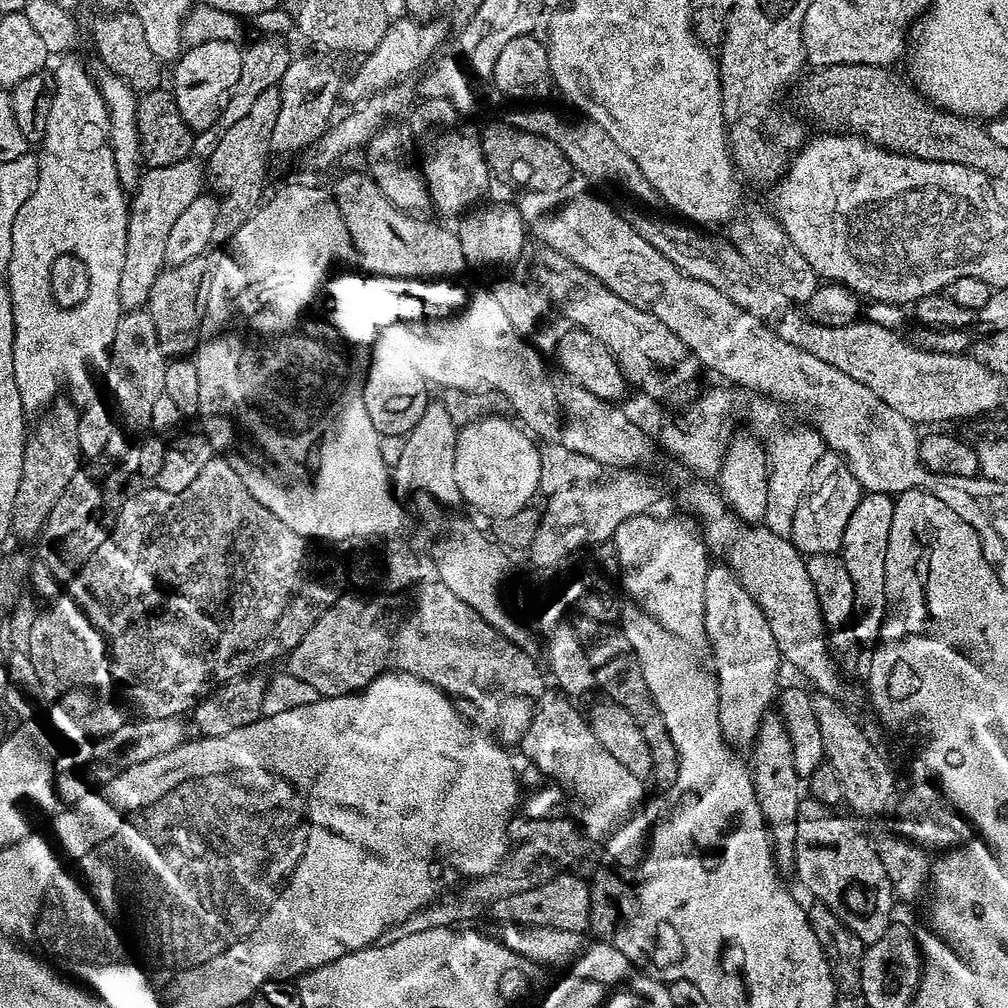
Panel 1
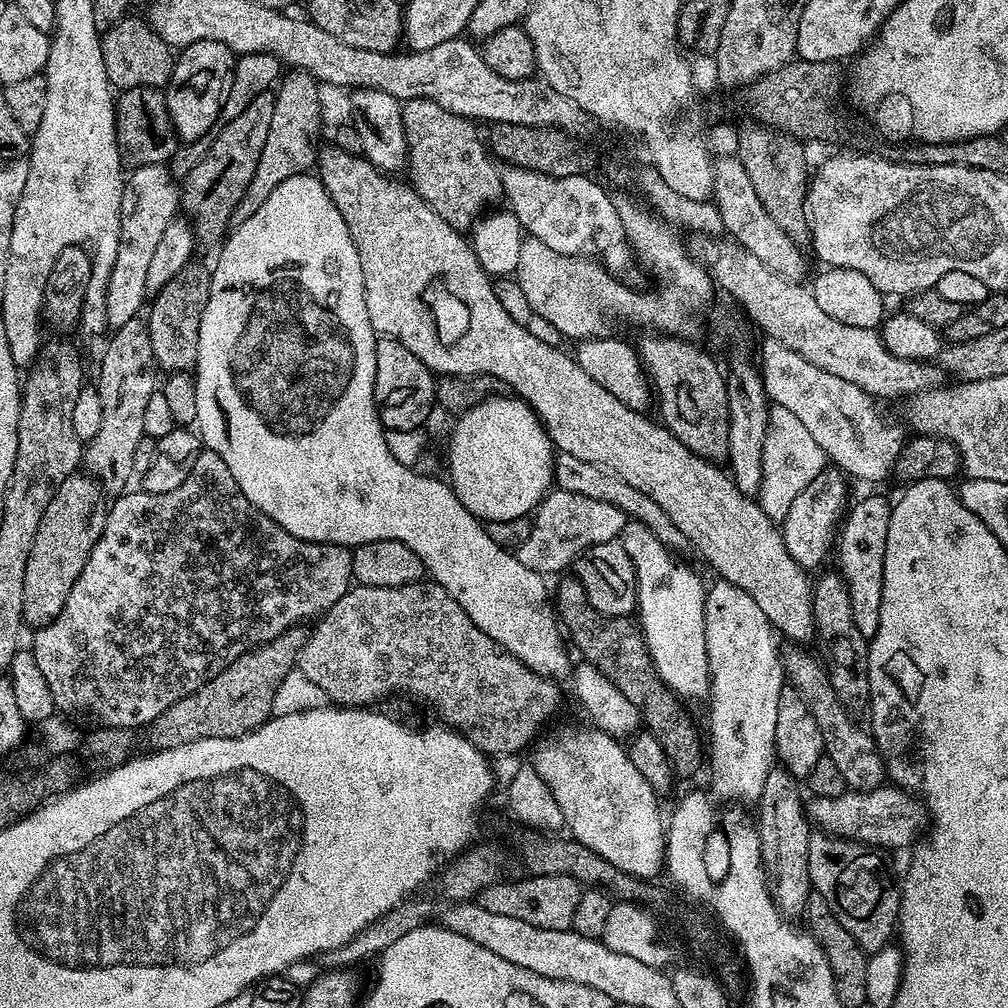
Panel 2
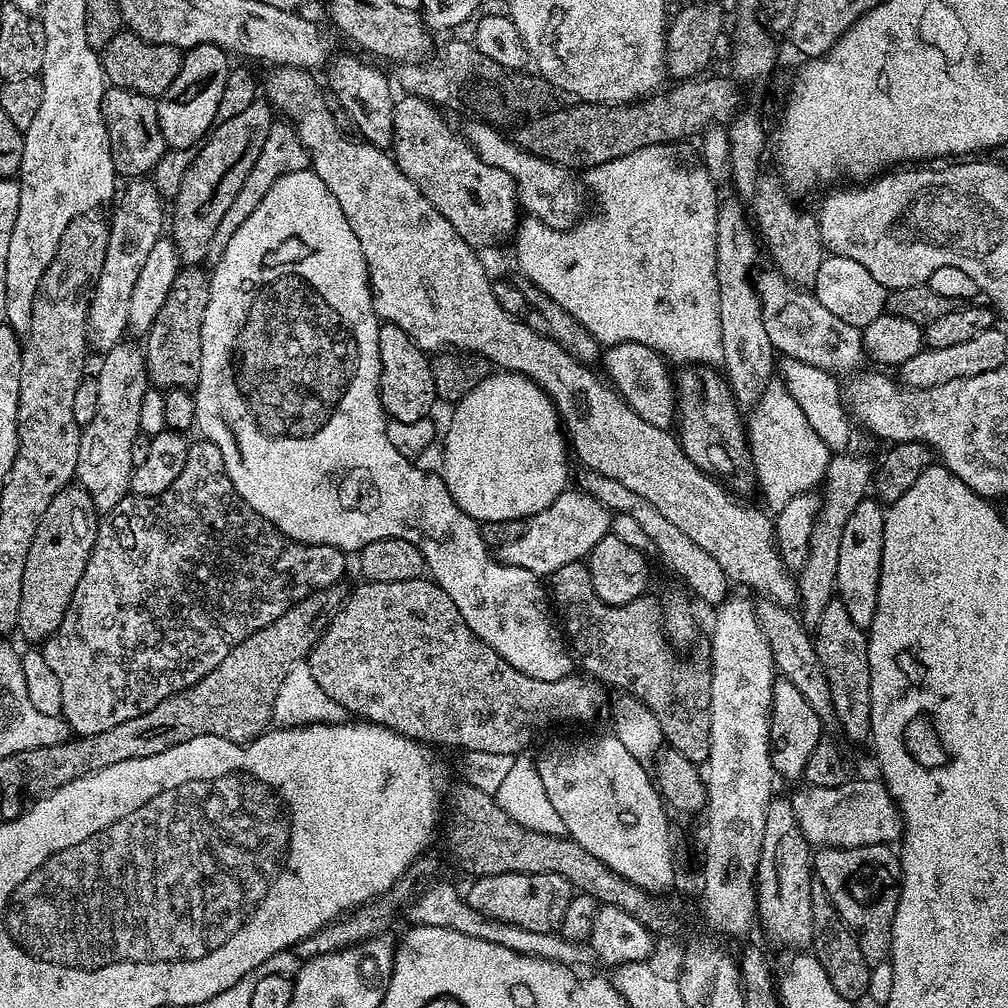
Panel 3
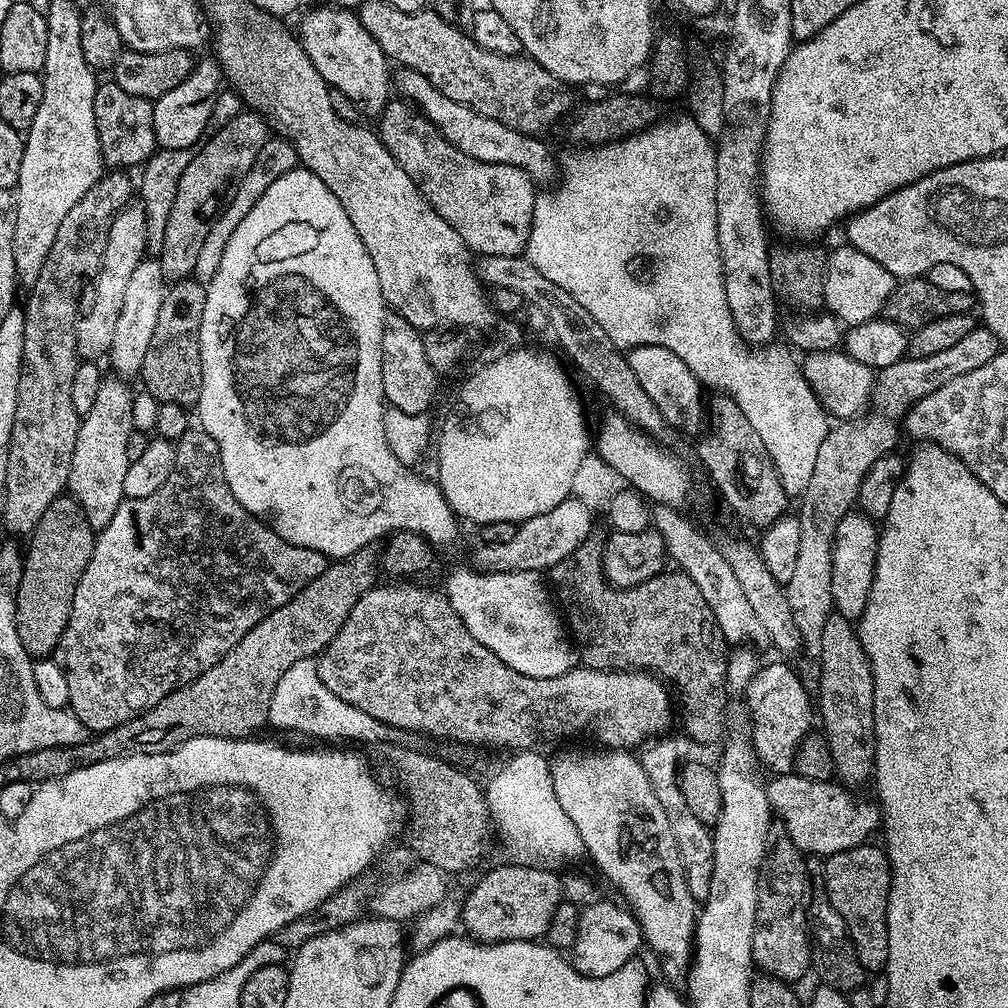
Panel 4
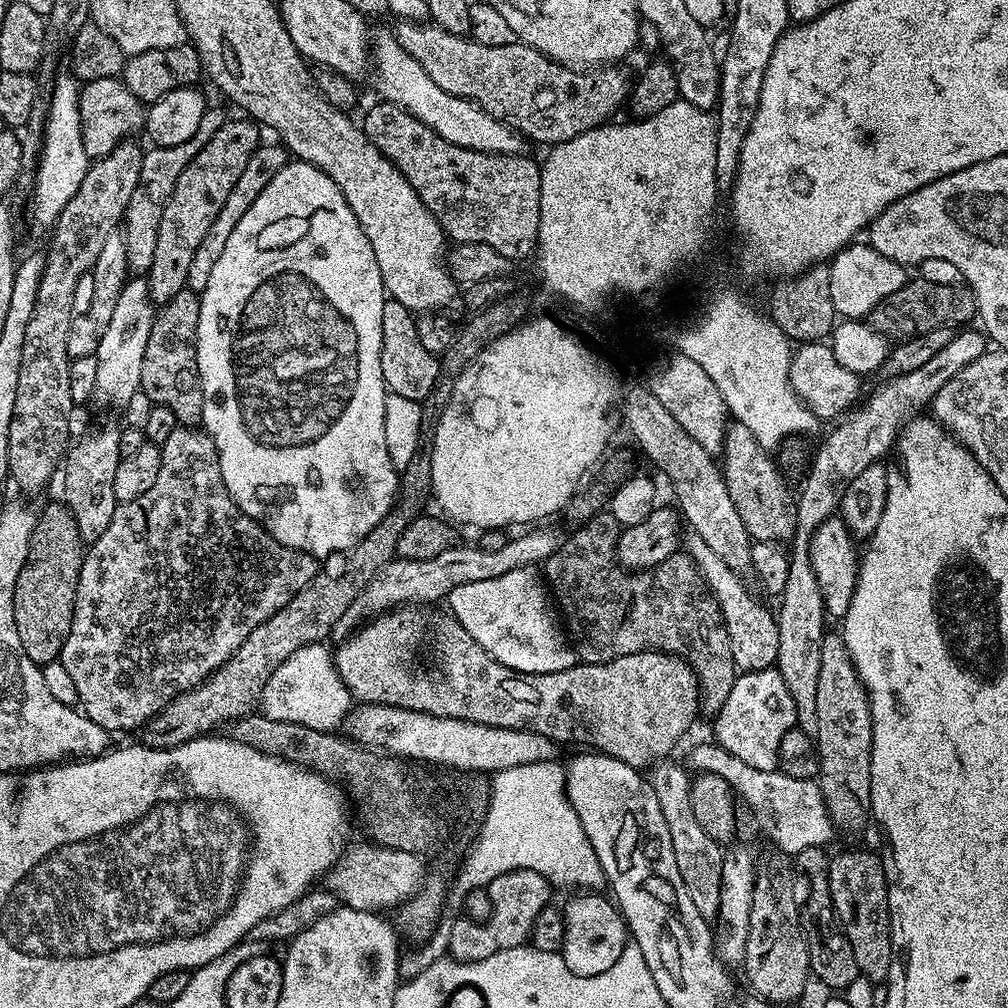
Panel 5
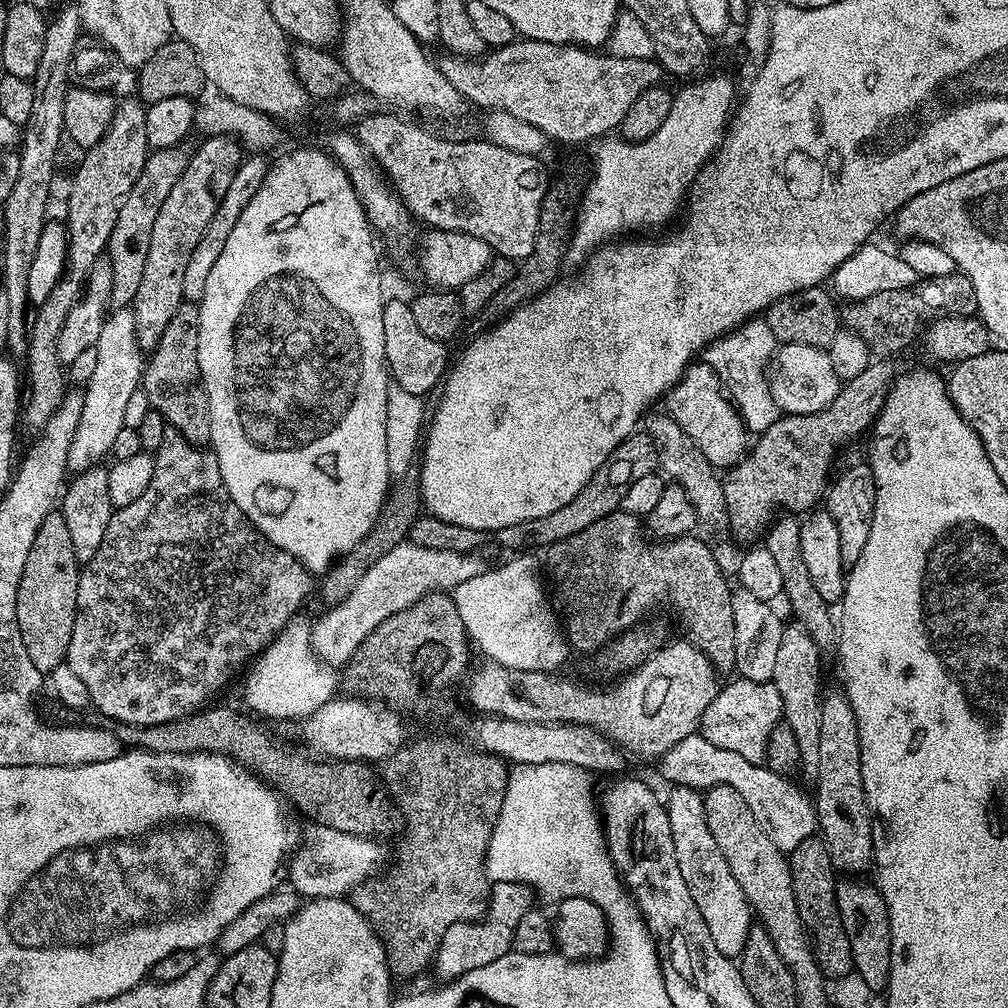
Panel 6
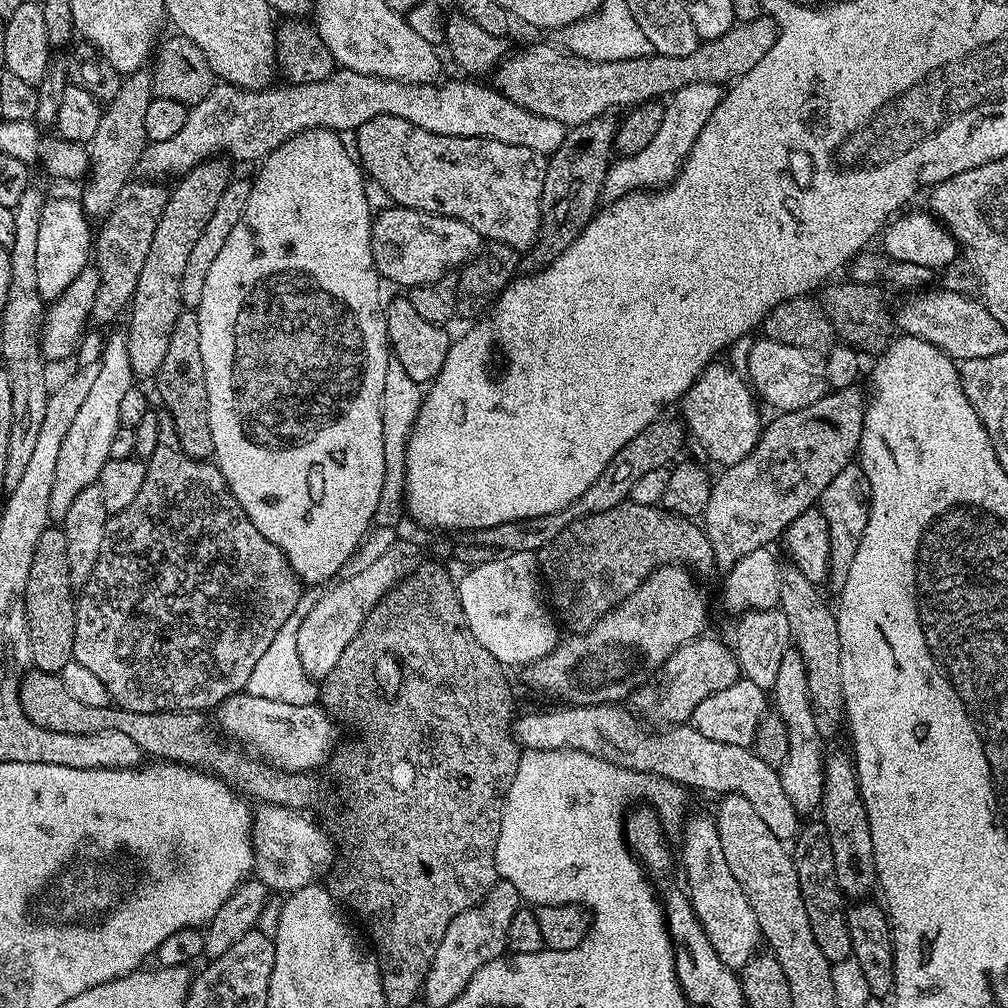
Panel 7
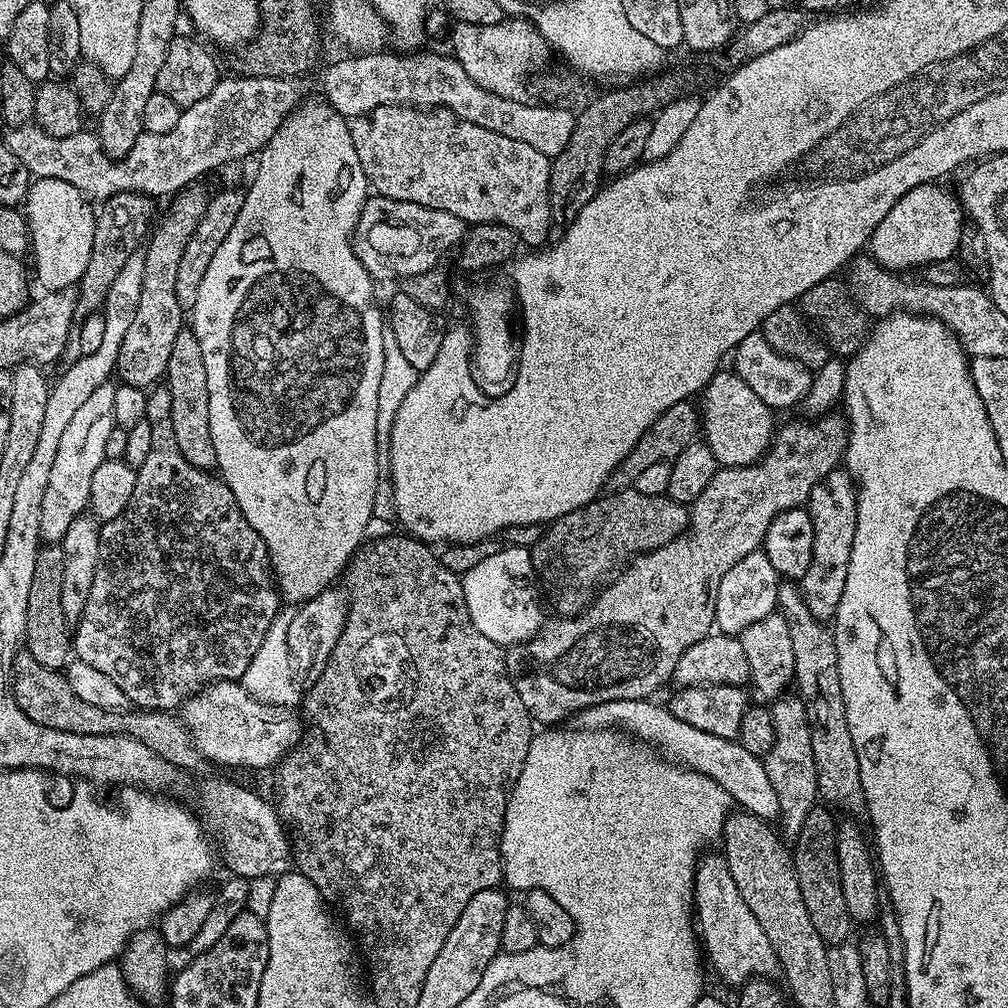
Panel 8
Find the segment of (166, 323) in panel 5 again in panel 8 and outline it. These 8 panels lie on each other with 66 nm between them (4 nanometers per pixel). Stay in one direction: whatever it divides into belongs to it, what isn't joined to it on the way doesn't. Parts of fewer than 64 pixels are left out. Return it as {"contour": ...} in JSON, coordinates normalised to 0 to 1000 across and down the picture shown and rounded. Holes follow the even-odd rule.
{"contour":[[[180,327],[173,335],[169,359],[163,368],[165,387],[169,391],[169,416],[173,418],[173,438],[181,446],[181,454],[188,462],[210,466],[214,464],[212,435],[208,435],[208,387],[204,383],[204,363],[200,359],[200,343],[193,329]]]}

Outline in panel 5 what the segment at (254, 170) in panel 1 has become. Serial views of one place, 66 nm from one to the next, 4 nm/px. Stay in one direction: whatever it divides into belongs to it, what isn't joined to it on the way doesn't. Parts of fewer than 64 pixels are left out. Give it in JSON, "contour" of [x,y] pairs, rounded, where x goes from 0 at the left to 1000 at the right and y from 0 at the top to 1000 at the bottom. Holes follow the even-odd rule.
{"contour":[[[226,117],[208,141],[193,154],[192,159],[177,177],[175,188],[161,208],[153,258],[145,271],[147,293],[150,294],[152,303],[160,304],[169,300],[173,292],[187,284],[185,272],[188,272],[188,259],[192,257],[196,244],[200,244],[200,236],[204,236],[204,228],[208,228],[208,220],[216,216],[220,200],[224,200],[228,188],[232,188],[232,181],[240,177],[240,169],[244,169],[248,153],[252,153],[252,149],[259,146],[259,124],[249,117],[238,118],[242,119]]]}

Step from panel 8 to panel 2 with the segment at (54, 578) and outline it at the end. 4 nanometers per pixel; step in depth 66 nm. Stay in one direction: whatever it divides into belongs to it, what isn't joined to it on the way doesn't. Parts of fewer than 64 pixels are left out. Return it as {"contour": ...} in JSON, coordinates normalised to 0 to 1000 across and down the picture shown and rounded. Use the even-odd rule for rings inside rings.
{"contour":[[[86,470],[65,474],[50,494],[50,502],[46,502],[42,518],[38,518],[30,554],[26,554],[26,577],[22,581],[25,620],[38,624],[62,609],[62,601],[65,601],[65,593],[69,593],[69,585],[73,585],[73,577],[77,577],[77,569],[81,569],[103,525],[108,505],[103,495],[105,489],[98,476]]]}

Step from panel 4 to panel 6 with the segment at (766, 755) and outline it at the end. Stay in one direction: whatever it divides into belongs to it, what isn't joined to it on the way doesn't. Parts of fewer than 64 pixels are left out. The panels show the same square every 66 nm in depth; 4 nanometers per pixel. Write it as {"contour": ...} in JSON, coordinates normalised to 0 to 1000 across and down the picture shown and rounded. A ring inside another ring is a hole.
{"contour":[[[737,673],[729,674],[724,676],[723,679],[719,678],[713,688],[708,692],[708,696],[704,696],[704,700],[700,700],[700,704],[694,710],[693,729],[698,730],[700,736],[708,736],[708,740],[716,740],[716,744],[728,744],[728,748],[736,748],[736,752],[740,752],[742,756],[758,758],[760,736],[764,732],[764,724],[768,724],[768,720],[775,717],[778,709],[776,688],[772,688],[772,685],[765,677],[748,677]]]}

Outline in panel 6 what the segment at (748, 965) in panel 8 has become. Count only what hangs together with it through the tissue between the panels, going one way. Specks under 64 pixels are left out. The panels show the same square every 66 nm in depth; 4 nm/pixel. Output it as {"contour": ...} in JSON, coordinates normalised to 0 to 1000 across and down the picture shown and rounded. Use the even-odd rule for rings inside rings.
{"contour":[[[674,780],[666,785],[661,790],[661,801],[665,827],[669,827],[669,851],[673,851],[673,863],[677,863],[685,891],[688,891],[688,899],[692,899],[692,907],[696,907],[696,915],[700,915],[700,923],[704,923],[708,938],[712,938],[718,948],[733,949],[738,943],[742,925],[748,920],[746,898],[740,887],[736,887],[736,879],[732,879],[724,863],[724,855],[720,855],[720,847],[712,843],[712,835],[708,835],[704,819],[700,819],[697,789],[689,782]]]}

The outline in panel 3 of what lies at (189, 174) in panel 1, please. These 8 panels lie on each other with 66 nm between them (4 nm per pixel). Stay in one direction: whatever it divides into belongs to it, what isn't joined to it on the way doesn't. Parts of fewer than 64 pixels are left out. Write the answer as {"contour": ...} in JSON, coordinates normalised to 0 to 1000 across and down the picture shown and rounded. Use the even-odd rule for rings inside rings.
{"contour":[[[131,177],[124,183],[127,184],[124,187],[122,184],[114,199],[115,211],[107,222],[105,260],[101,260],[101,268],[90,287],[87,299],[85,335],[88,346],[96,351],[108,349],[113,342],[124,336],[129,313],[129,295],[137,280],[137,271],[145,261],[153,240],[160,238],[165,230],[165,202],[152,180],[147,177]]]}

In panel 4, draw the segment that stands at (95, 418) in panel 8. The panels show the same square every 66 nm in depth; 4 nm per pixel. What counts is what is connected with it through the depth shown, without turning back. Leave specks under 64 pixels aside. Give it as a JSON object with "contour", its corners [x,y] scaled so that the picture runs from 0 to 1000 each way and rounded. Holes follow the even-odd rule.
{"contour":[[[158,257],[140,258],[123,290],[121,308],[117,311],[117,320],[113,326],[113,337],[106,351],[106,356],[111,357],[111,365],[115,368],[112,370],[123,375],[131,375],[138,370],[145,355],[145,347],[149,344],[149,331],[153,331],[153,323],[157,320],[157,307],[161,305],[164,289],[165,279]]]}

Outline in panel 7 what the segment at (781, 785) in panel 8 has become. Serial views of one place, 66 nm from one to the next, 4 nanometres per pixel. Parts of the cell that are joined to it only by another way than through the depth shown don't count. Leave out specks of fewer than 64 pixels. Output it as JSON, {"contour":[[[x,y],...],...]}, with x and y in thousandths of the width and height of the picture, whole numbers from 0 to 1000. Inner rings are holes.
{"contour":[[[783,645],[776,649],[776,657],[772,661],[770,679],[764,684],[768,704],[778,713],[782,721],[782,747],[780,756],[772,763],[776,784],[780,784],[780,792],[788,796],[791,808],[809,807],[813,800],[817,787],[817,752],[819,742],[816,742],[815,732],[812,728],[812,720],[808,720],[808,704],[804,698],[804,677],[800,677],[800,661],[794,648]]]}

